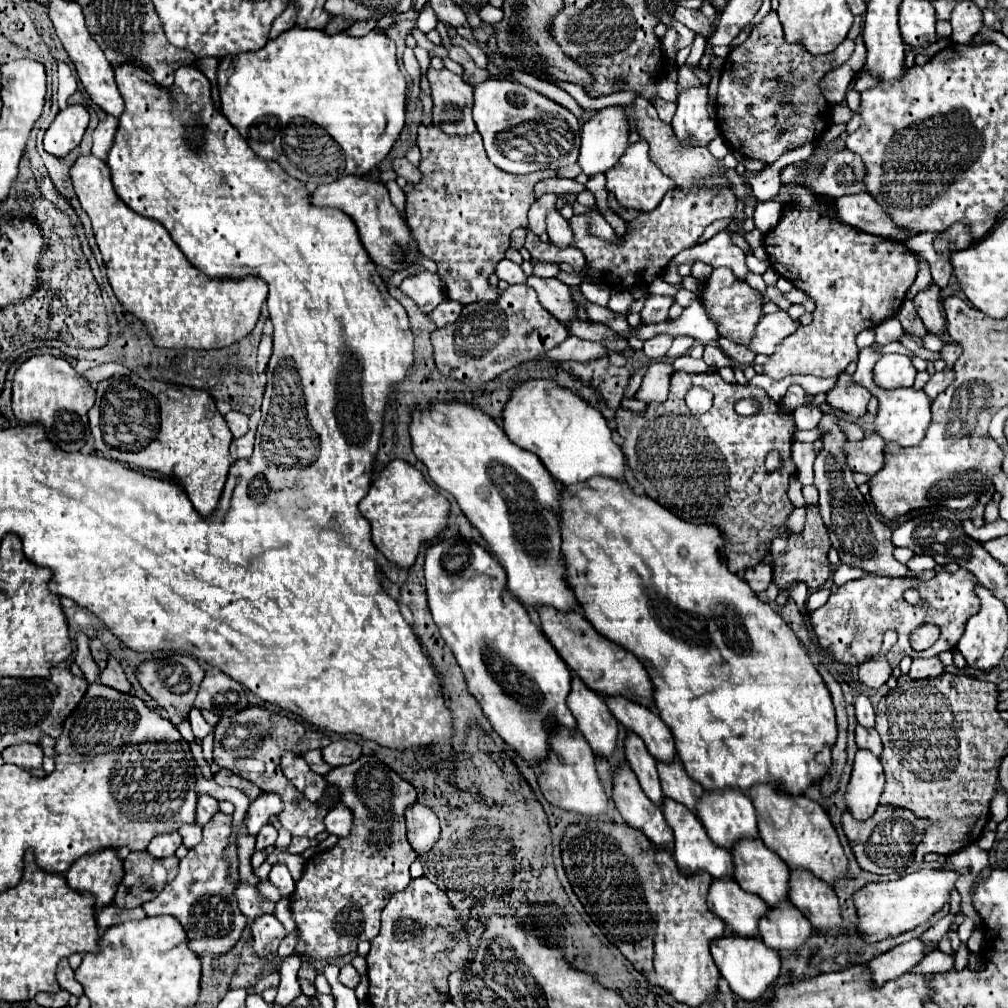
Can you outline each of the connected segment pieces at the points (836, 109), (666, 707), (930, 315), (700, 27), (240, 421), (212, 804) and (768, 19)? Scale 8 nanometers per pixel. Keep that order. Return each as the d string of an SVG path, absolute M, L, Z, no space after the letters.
M843 104L833 105L832 123L848 123L853 117L854 113Z
M595 476L587 482L575 484L575 486L563 486L559 494L561 502L561 514L559 514L559 526L561 526L561 538L563 538L563 560L565 560L565 580L567 586L573 590L579 606L585 610L585 618L593 624L593 628L609 638L611 642L623 646L625 650L631 650L635 658L645 666L651 684L653 684L653 698L655 708L659 712L659 718L669 726L675 748L681 764L685 766L687 774L701 782L705 790L723 790L723 788L739 788L747 792L755 784L773 784L779 790L785 790L789 794L803 794L809 784L823 778L831 768L831 744L837 740L837 726L835 726L835 708L831 704L831 694L809 660L807 652L803 650L799 638L795 632L785 624L785 620L767 604L761 602L759 596L747 586L743 578L729 572L725 566L725 558L721 556L723 538L717 526L695 526L689 524L675 514L671 514L667 508L663 508L659 502L651 500L649 496L637 496L627 482L619 482L607 476Z
M931 282L931 286L927 290L921 290L915 294L913 298L915 310L919 312L923 324L927 326L927 330L931 334L941 336L945 330L945 318L941 314L941 302L939 302L939 286L935 282Z
M679 6L679 8L675 10L673 18L679 20L681 24L685 24L693 34L701 34L701 36L705 36L705 38L709 38L709 34L711 34L711 24L709 24L709 20L703 16L701 10L689 10L689 8Z
M231 410L231 412L225 416L225 420L227 420L227 426L229 426L229 430L231 430L233 438L241 438L241 436L245 436L245 434L247 434L247 430L249 430L249 428L247 428L249 418L247 418L245 414Z
M199 794L197 796L197 812L195 812L195 820L199 826L205 826L213 814L219 812L219 802L207 794Z
M769 12L761 24L757 24L751 36L741 44L741 50L731 50L725 64L723 76L717 94L717 122L721 136L733 146L733 150L751 160L763 160L773 164L781 154L787 152L791 144L803 146L815 142L831 124L831 106L819 92L819 80L833 68L841 66L853 52L853 40L845 38L831 54L813 56L799 42L785 42L779 18L775 12Z

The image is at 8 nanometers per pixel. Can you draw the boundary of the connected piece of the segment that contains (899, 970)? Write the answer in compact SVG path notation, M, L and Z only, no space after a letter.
M921 940L903 942L897 948L879 954L871 962L867 962L867 968L871 972L871 982L875 986L883 986L885 982L909 972L923 956L925 956L925 944Z

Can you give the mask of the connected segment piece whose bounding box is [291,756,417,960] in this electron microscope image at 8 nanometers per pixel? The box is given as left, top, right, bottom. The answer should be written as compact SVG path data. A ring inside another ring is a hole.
M361 756L357 762L331 770L325 778L329 784L339 786L341 802L345 802L351 808L355 822L349 836L341 838L341 842L337 842L331 850L319 852L307 860L305 872L291 896L291 914L299 930L297 952L309 960L325 960L353 954L357 952L359 942L373 940L379 934L381 910L385 908L391 894L403 890L411 882L409 866L417 860L417 852L407 840L403 818L403 812L409 806L409 802L417 800L415 788L409 782L399 778L389 766L379 762L379 758L375 756Z

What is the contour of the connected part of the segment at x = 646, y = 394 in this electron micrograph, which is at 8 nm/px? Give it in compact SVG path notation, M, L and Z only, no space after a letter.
M669 360L663 362L653 362L643 378L641 388L637 390L637 398L643 400L645 404L649 402L665 402L669 394L669 378L673 374L673 364Z

